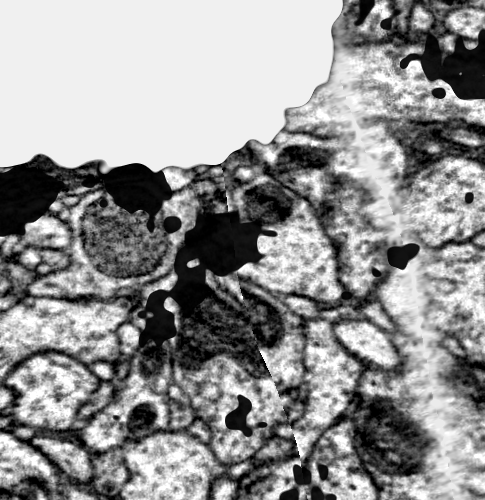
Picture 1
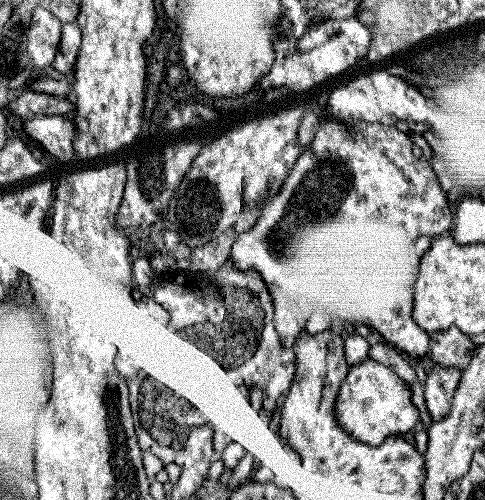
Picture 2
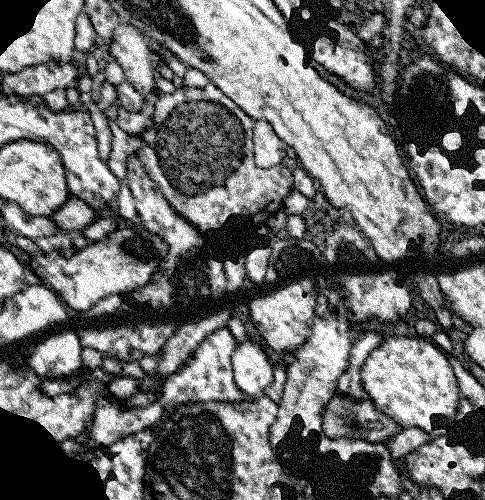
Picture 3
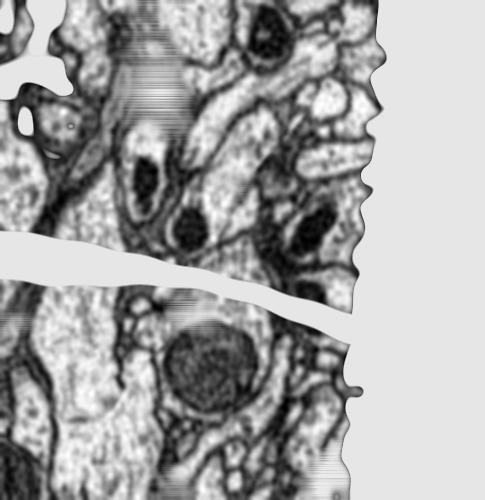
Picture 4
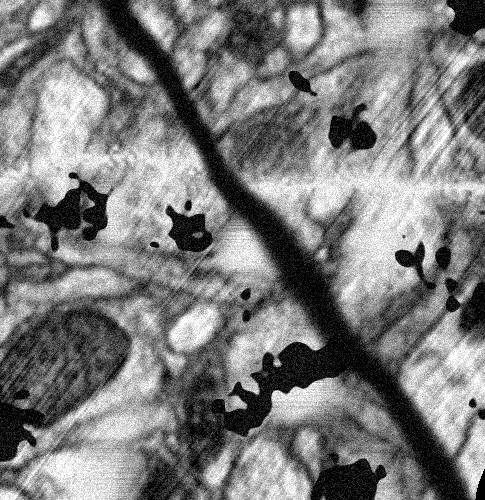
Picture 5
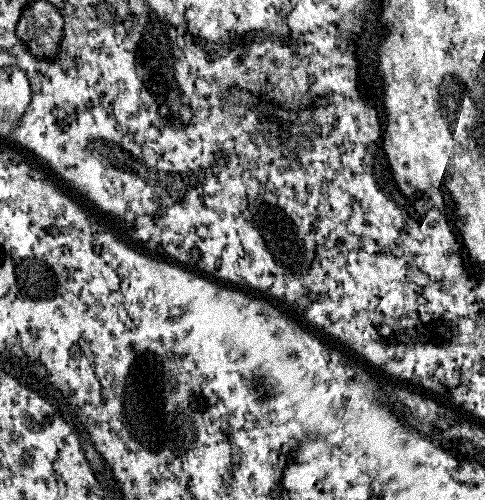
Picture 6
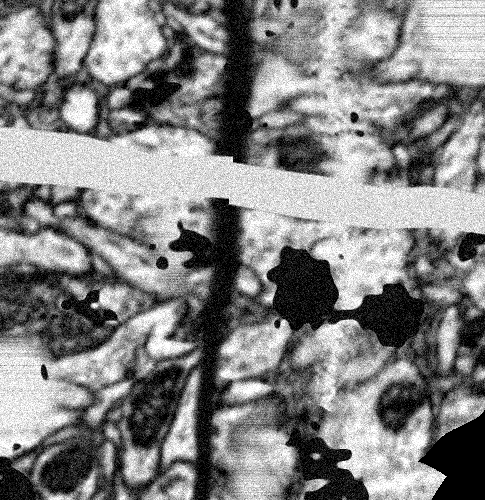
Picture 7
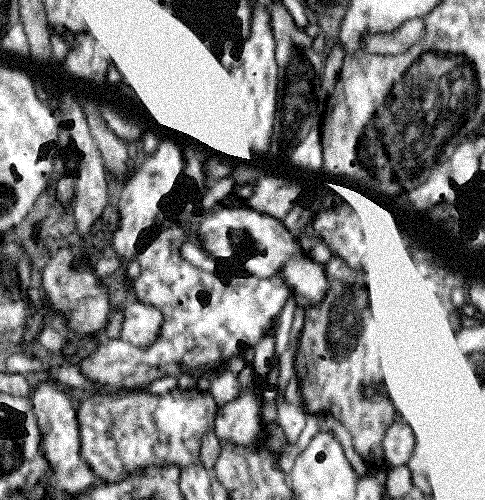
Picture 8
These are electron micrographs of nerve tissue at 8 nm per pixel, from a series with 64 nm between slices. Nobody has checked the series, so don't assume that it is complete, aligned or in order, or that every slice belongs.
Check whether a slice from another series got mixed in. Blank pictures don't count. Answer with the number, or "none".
6

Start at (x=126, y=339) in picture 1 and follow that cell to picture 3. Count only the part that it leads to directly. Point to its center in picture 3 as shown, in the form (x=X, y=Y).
(x=125, y=206)

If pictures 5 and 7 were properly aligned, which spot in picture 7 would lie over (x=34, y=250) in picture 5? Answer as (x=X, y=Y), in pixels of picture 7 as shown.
(x=13, y=196)

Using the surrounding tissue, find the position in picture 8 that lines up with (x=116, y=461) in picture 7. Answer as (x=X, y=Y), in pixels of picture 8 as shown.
(x=295, y=2)

